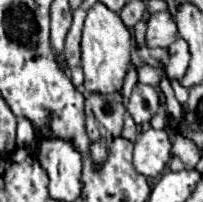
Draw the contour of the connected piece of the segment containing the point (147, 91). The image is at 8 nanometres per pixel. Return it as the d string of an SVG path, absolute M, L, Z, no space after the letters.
M137 82L127 104L127 112L131 114L135 124L149 122L157 110L159 110L159 92L147 84Z

